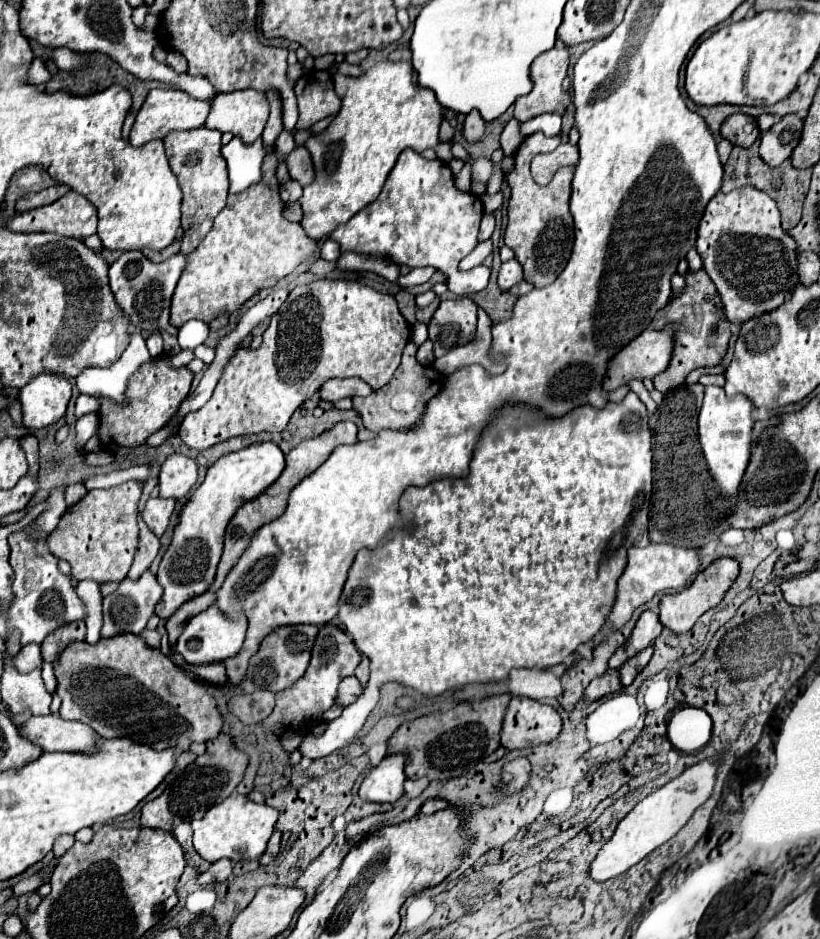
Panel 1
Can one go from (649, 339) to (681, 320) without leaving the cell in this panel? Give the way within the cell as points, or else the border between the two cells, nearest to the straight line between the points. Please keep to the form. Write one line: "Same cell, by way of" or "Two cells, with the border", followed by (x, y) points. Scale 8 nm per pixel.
Two cells, with the border (650, 328), (663, 330), (668, 326), (674, 327), (672, 359), (669, 361), (667, 369), (661, 374), (655, 375), (653, 380)

